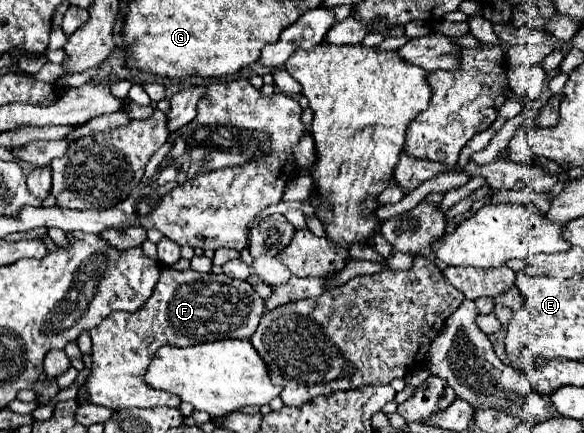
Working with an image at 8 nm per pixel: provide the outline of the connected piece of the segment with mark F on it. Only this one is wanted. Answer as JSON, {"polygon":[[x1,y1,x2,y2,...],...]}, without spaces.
{"polygon":[[162,267,160,279,150,295,150,299,136,311,136,313,124,313,116,311,108,319,104,319,98,327,90,331,92,337,92,373,86,379,86,387,90,393,90,403,102,405,108,409,130,409,130,407,178,407,180,399,178,395,166,395,148,383,144,383,146,367,150,365,150,359,154,359,156,351,164,345,174,347,186,347,206,341,222,341,222,339,250,339,254,335,262,315,266,313,264,299,254,291,254,287,248,281,230,279,228,275,220,273,196,273,192,269,188,271,176,271,174,267]]}

